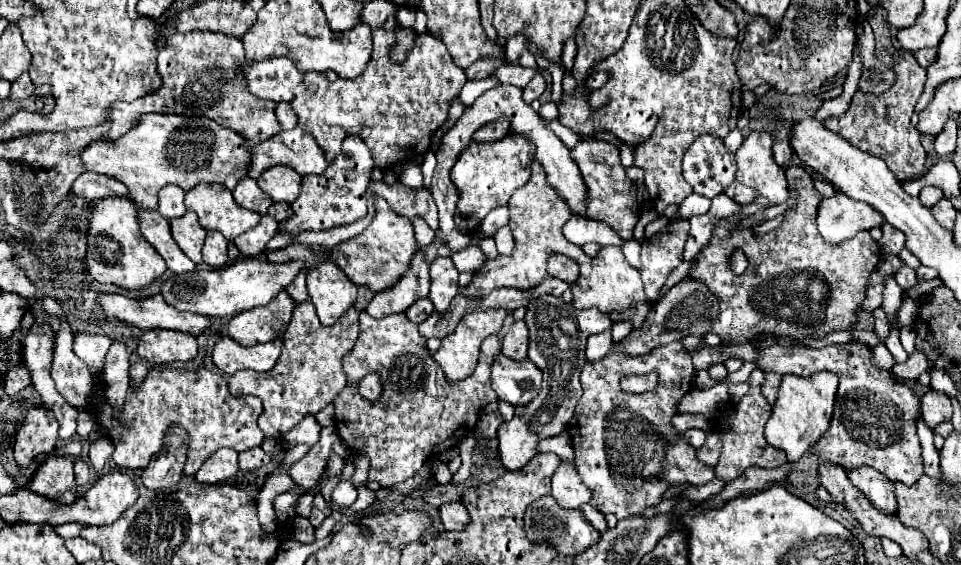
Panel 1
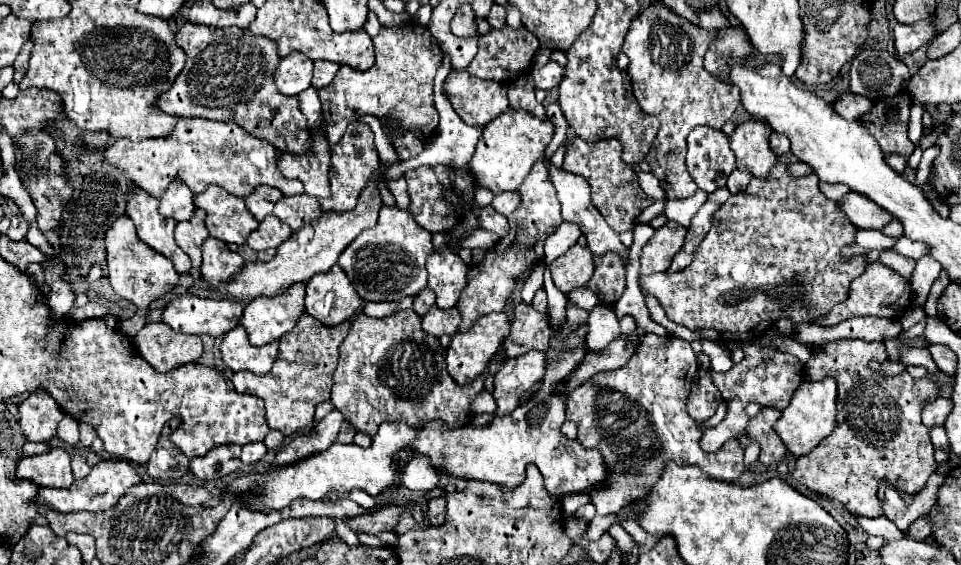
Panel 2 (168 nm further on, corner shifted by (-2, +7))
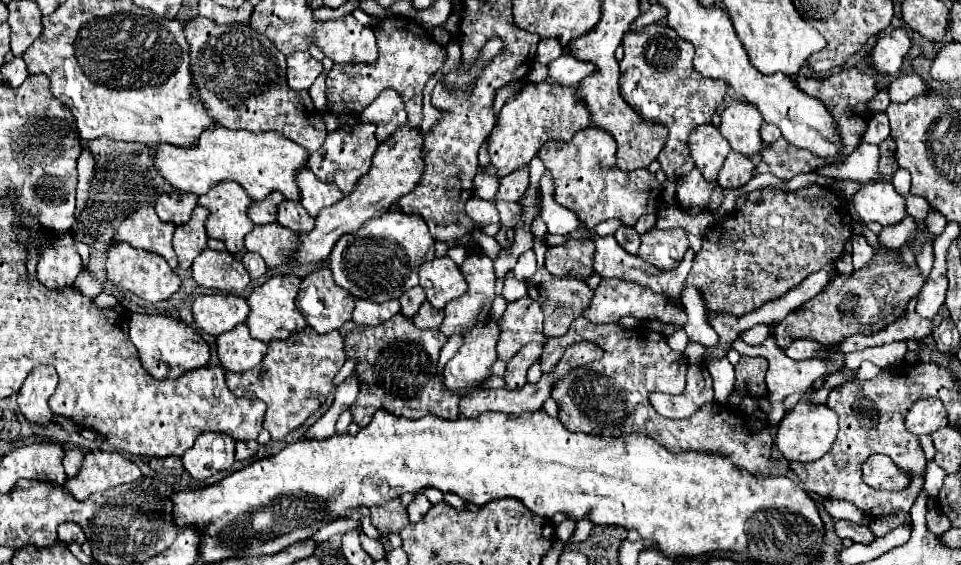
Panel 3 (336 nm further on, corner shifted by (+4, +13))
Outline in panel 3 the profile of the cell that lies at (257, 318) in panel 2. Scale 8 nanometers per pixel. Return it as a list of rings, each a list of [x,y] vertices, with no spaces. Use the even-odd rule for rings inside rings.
[[[276,274],[262,286],[254,288],[254,292],[248,298],[250,304],[250,316],[246,320],[252,338],[260,342],[272,342],[272,340],[286,340],[292,334],[298,334],[306,328],[306,320],[296,308],[296,296],[300,292],[300,278],[294,274]]]

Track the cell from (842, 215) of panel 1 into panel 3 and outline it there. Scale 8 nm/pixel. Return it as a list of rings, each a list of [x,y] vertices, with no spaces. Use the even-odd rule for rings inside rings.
[[[888,182],[860,188],[854,194],[854,208],[866,224],[878,222],[882,226],[892,226],[908,216],[904,196],[900,196]]]

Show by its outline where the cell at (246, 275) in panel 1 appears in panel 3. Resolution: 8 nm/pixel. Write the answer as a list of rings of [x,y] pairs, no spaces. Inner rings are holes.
[[[410,124],[400,126],[386,142],[382,142],[378,146],[376,158],[372,160],[372,170],[364,178],[360,178],[356,190],[352,194],[344,196],[334,206],[320,210],[320,214],[316,218],[316,228],[310,234],[300,234],[302,248],[300,248],[300,252],[296,252],[296,258],[292,260],[292,264],[310,264],[310,262],[320,264],[320,262],[324,262],[340,236],[358,230],[370,218],[382,216],[394,204],[398,204],[398,200],[402,196],[410,194],[418,186],[418,182],[424,174],[422,152],[424,152],[422,130],[414,128]]]

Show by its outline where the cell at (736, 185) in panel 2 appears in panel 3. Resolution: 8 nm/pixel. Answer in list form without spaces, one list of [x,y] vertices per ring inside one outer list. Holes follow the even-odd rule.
[[[730,152],[724,160],[724,166],[718,172],[718,184],[724,190],[740,188],[752,178],[752,172],[754,172],[754,164],[750,158],[746,158],[744,154]]]

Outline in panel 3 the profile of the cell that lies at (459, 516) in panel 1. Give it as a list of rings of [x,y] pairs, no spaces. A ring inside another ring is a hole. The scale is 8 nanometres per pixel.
[[[416,494],[414,500],[408,504],[408,518],[410,522],[420,522],[424,518],[424,514],[430,510],[430,500],[424,494]]]

